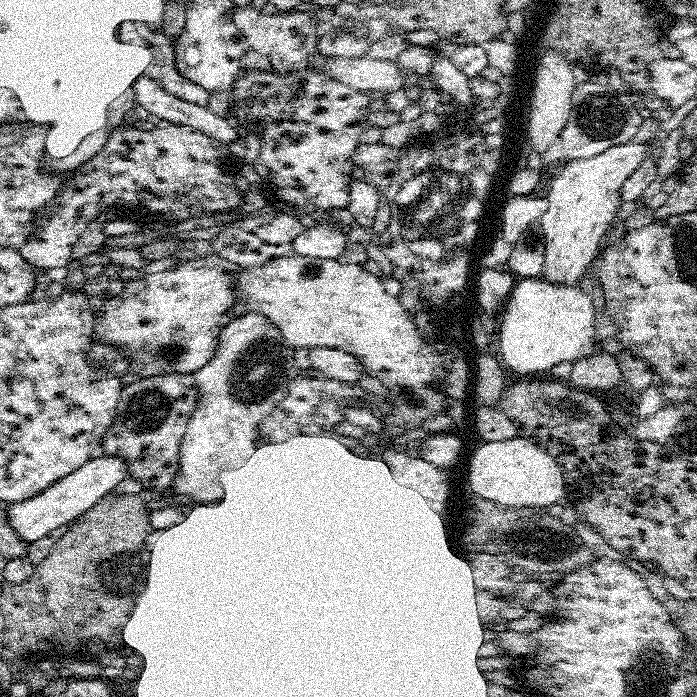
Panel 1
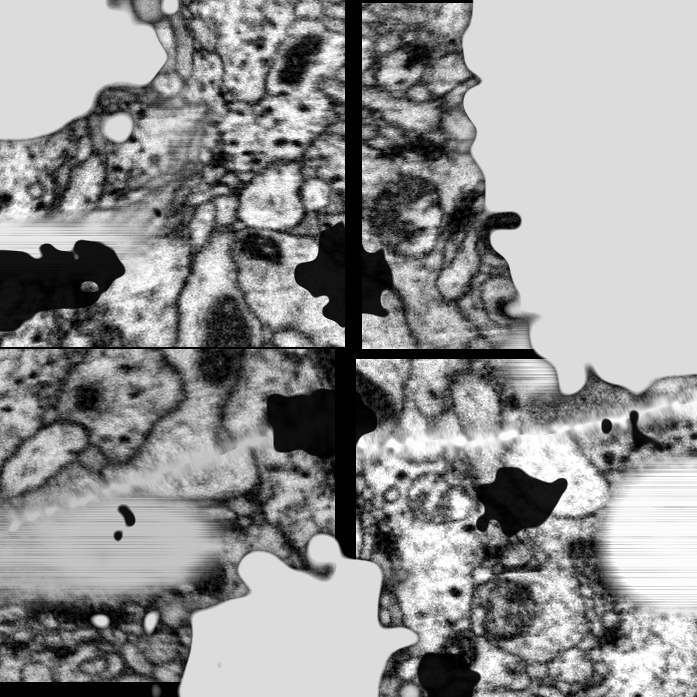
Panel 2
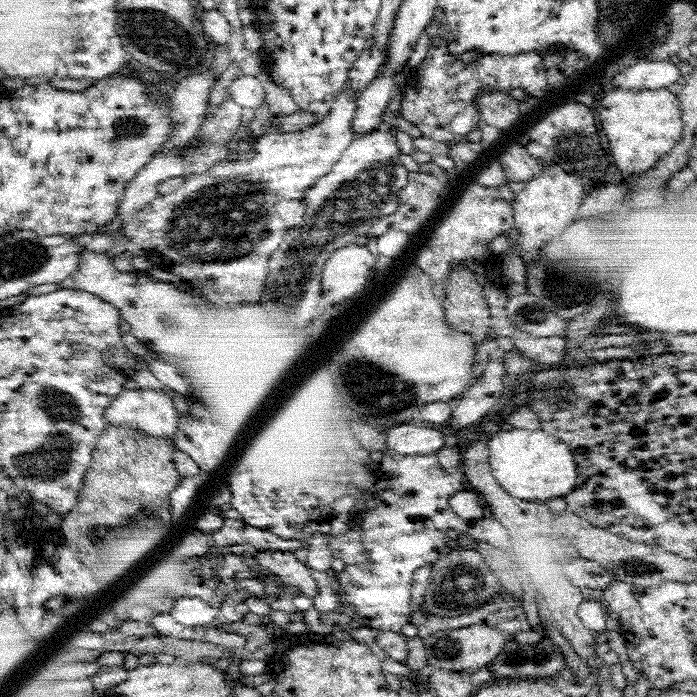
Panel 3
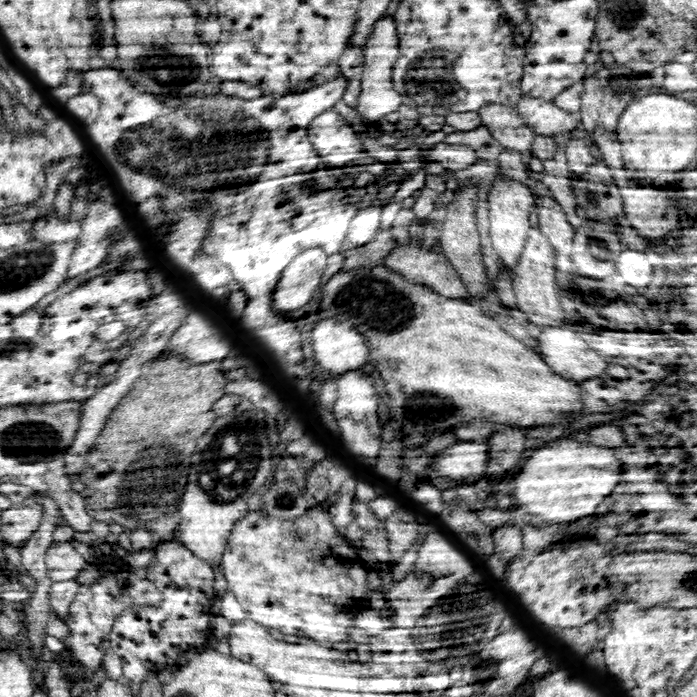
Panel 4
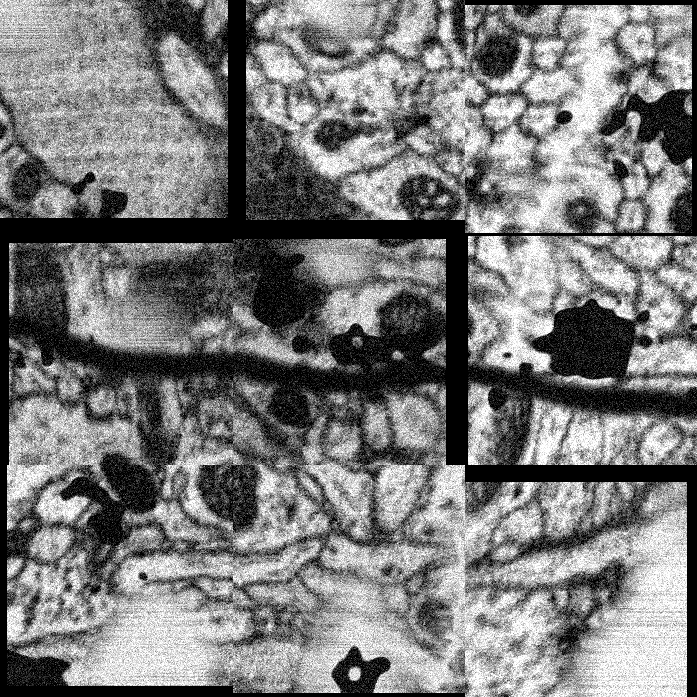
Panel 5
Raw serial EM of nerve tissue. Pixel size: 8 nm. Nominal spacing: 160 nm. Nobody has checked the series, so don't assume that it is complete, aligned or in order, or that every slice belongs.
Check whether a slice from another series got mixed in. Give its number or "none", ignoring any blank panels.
5

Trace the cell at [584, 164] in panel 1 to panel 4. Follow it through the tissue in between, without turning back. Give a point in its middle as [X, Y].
[658, 134]

